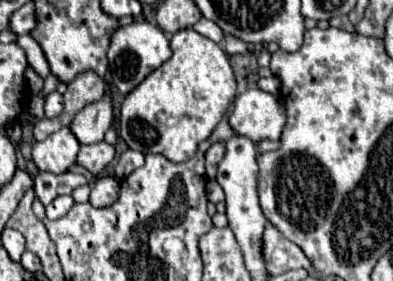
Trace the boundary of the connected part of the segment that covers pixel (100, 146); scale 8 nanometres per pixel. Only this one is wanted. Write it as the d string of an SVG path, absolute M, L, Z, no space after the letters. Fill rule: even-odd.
M107 142L81 146L77 160L79 160L79 166L87 168L93 176L97 176L115 160L115 146L111 146Z

